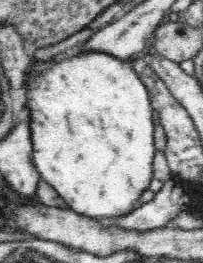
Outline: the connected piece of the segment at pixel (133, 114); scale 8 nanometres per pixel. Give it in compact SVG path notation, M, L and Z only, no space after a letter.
M88 50L88 54L78 54L78 56L62 56L56 58L48 68L34 78L30 74L30 88L28 88L28 104L30 104L31 114L28 116L31 128L31 143L33 148L33 161L39 172L40 177L44 178L58 195L63 199L67 208L86 216L91 220L118 220L122 216L128 216L139 206L138 199L144 191L149 190L151 181L154 179L152 161L156 154L154 146L154 120L152 119L153 106L149 99L145 85L138 79L133 72L129 61L118 60L109 53L98 53L96 50Z

